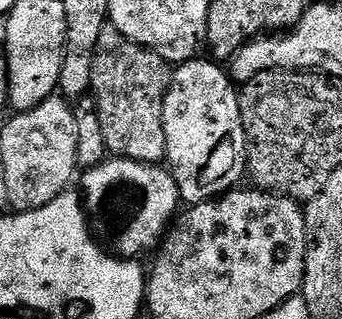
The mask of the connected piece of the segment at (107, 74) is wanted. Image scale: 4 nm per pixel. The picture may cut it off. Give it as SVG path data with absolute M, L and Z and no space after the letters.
M112 24L102 28L100 43L94 48L90 93L98 109L107 154L128 162L165 162L164 99L171 76L171 62L156 55L153 49L132 43Z

